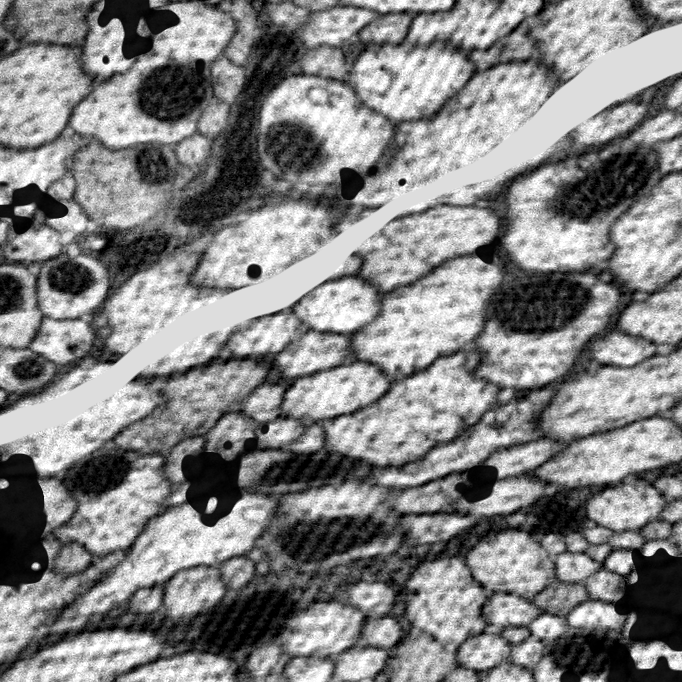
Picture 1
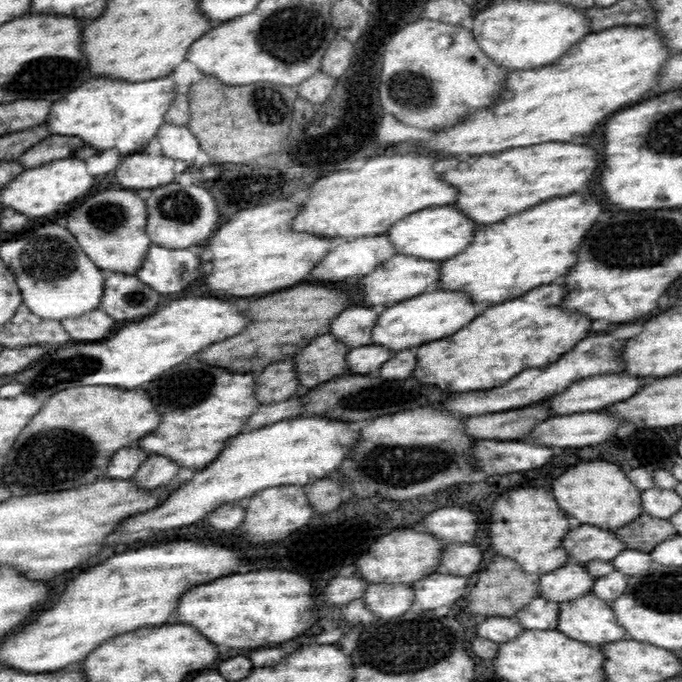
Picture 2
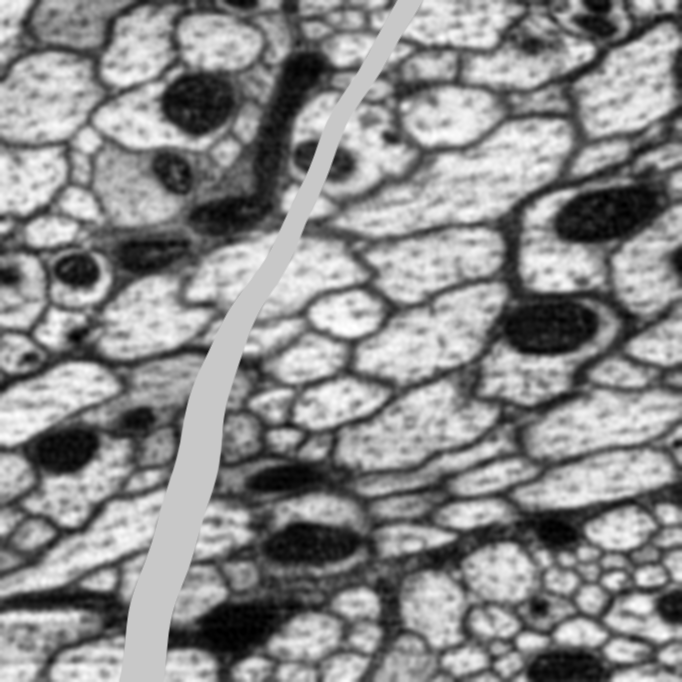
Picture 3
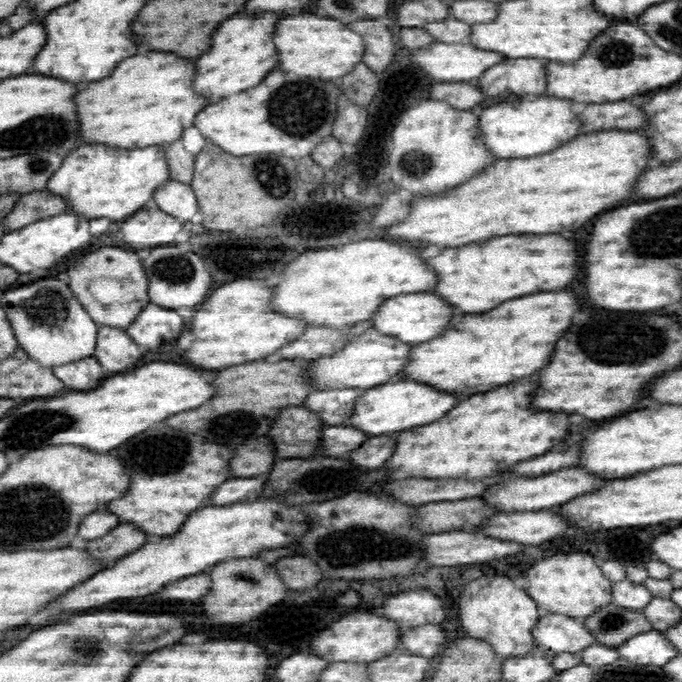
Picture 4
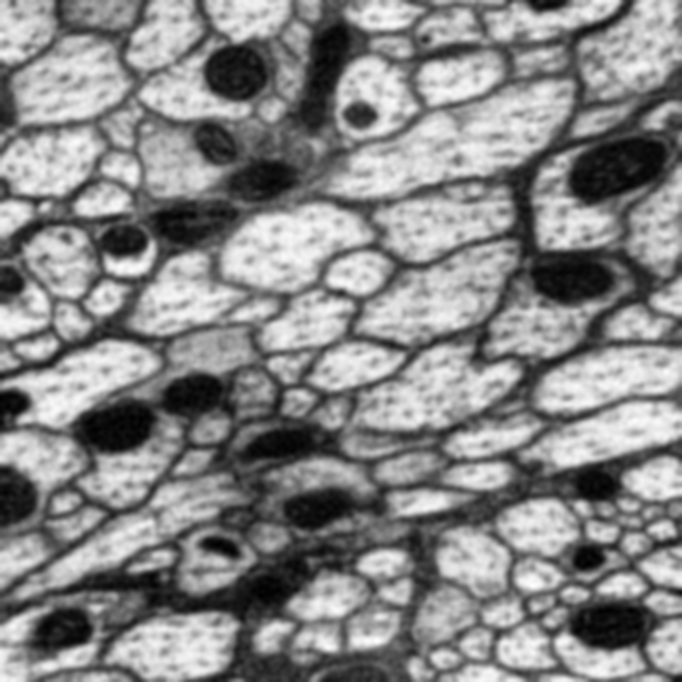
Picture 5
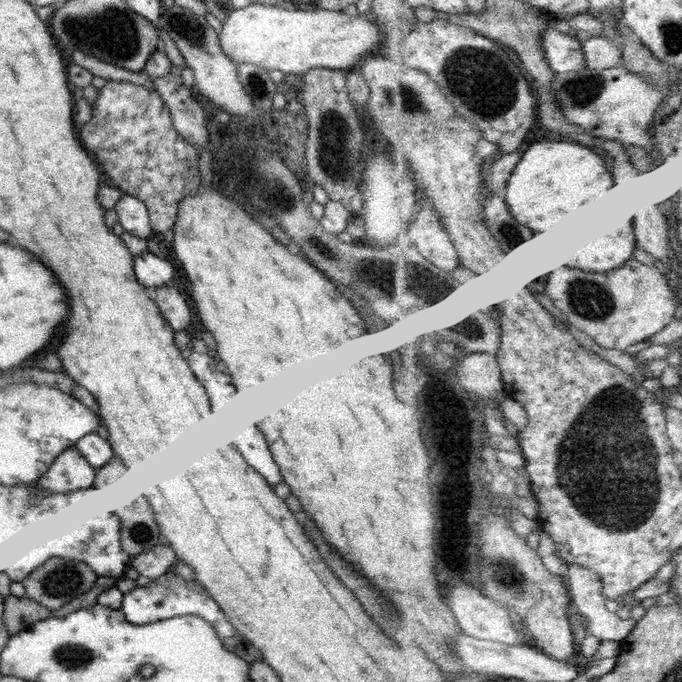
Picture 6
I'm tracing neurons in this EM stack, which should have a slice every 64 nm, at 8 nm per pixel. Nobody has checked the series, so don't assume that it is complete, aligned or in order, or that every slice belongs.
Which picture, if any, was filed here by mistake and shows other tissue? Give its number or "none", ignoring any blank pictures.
6

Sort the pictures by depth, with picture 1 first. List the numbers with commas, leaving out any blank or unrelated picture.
1, 2, 3, 4, 5

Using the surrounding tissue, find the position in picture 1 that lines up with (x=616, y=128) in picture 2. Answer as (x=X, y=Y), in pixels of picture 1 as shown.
(x=507, y=193)

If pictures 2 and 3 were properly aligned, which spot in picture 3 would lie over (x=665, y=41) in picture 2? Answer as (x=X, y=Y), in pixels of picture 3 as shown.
(x=592, y=125)

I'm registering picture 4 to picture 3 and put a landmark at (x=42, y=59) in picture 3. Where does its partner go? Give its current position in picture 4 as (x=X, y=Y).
(x=154, y=58)

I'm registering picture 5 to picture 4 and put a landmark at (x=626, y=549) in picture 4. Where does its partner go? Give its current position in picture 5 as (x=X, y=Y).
(x=599, y=486)

